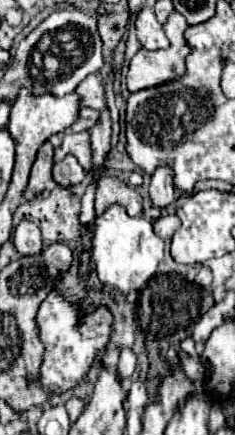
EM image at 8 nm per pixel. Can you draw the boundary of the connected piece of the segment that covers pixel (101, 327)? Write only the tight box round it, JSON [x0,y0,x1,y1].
[38,291,112,391]

